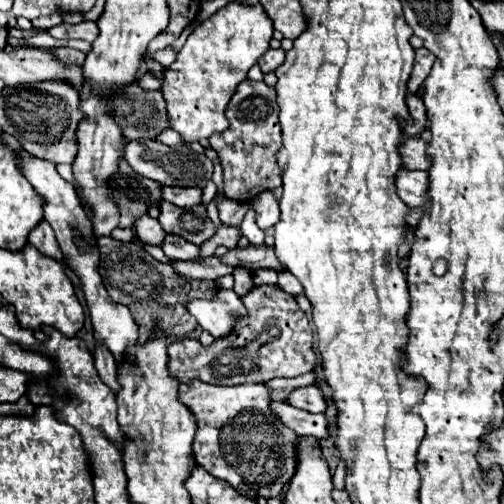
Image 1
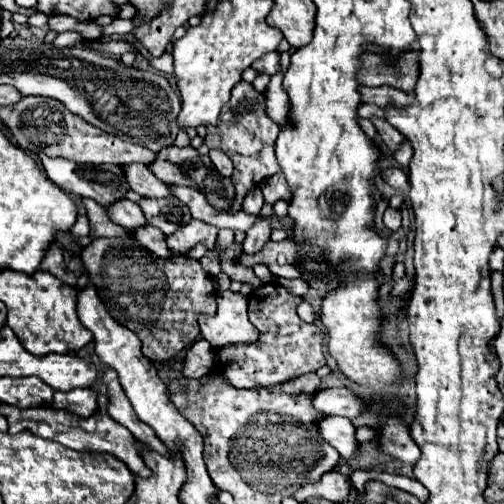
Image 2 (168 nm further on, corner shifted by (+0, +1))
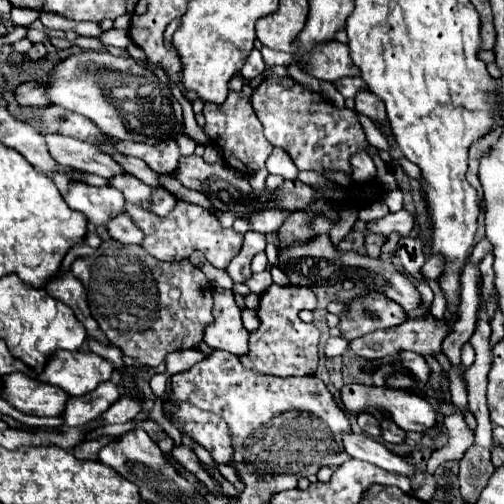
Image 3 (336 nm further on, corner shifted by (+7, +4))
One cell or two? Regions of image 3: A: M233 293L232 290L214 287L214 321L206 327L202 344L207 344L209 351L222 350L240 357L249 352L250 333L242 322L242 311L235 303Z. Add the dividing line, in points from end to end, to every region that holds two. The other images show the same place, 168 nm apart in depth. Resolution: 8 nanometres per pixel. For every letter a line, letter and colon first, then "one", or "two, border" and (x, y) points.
A: one

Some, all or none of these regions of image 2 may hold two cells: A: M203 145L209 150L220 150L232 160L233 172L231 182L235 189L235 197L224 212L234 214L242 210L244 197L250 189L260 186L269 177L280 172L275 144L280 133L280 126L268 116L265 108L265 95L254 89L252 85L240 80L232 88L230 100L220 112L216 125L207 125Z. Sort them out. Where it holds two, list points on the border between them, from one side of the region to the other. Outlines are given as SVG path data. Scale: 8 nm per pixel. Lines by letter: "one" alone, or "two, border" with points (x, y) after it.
A: one

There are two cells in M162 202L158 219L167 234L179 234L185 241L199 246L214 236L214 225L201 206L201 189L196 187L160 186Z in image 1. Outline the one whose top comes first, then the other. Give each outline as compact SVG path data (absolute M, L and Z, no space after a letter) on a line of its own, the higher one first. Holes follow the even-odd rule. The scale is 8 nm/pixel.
M162 184L160 190L163 201L170 202L173 206L187 208L201 202L202 191L201 189L196 189L196 187L178 187Z
M170 202L159 203L158 219L167 234L179 234L185 241L199 246L214 236L214 225L208 219L205 206L197 204L187 208L173 206Z

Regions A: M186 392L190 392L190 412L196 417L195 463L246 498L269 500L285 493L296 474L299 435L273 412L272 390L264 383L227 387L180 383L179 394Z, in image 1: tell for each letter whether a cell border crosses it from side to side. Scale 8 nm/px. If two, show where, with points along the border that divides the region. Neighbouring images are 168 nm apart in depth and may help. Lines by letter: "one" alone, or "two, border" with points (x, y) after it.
A: one

